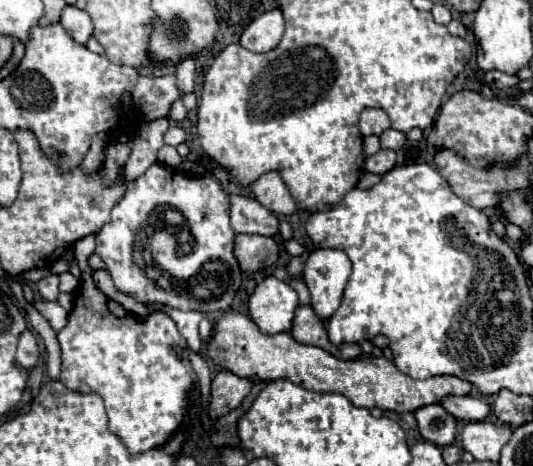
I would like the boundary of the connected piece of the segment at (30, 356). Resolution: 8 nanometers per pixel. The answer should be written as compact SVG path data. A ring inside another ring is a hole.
M25 331L19 339L19 345L17 345L17 365L31 371L35 367L39 359L39 349L37 349L37 341L33 337L31 331Z

